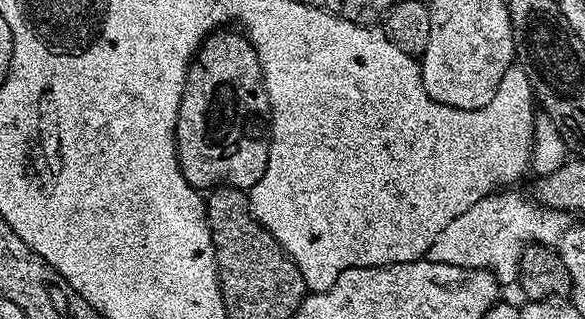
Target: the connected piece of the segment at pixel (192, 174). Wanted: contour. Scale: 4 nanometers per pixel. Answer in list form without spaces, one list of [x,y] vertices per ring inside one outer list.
[[[223,28],[215,30],[202,41],[202,47],[194,55],[186,73],[174,141],[178,143],[178,167],[188,184],[199,192],[219,186],[234,186],[237,190],[249,191],[256,180],[264,176],[270,151],[270,97],[260,60],[245,33],[234,28]]]

